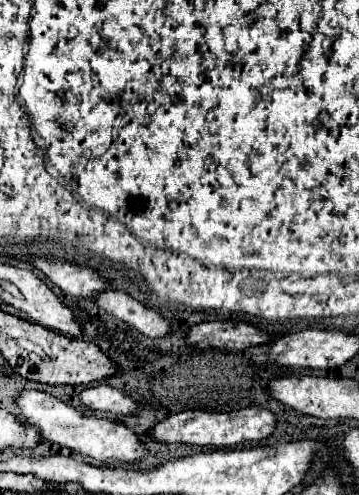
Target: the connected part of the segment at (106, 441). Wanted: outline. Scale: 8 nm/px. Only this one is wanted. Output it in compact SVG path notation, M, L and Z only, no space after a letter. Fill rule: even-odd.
M23 391L17 397L17 405L23 411L27 423L41 429L41 435L47 441L69 447L75 453L81 453L85 457L93 457L97 461L115 459L115 461L121 461L127 465L135 465L135 463L141 463L141 459L147 455L147 449L139 441L135 431L129 429L127 425L123 425L121 421L107 419L105 415L85 415L85 413L73 409L71 405L67 405L47 393L41 393L41 391Z

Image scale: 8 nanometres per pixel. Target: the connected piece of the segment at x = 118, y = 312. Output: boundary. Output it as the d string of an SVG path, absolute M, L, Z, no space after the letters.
M105 291L97 297L97 303L101 309L129 323L131 327L139 329L143 335L151 339L167 337L171 333L171 321L167 317L145 307L143 303L139 303L123 291Z

